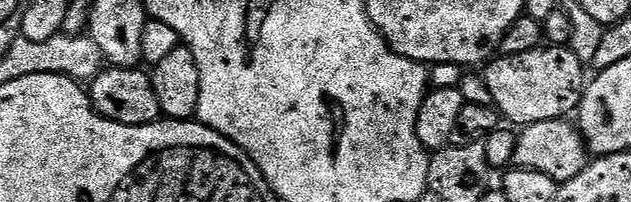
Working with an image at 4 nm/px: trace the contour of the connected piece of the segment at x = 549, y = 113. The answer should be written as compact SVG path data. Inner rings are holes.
M542 45L531 53L519 53L518 55L501 55L494 58L484 68L483 78L487 89L491 89L493 106L502 116L510 119L510 124L526 127L535 121L551 121L552 119L564 119L572 116L581 104L581 96L587 86L586 68L575 57L575 53L568 46L548 47Z

